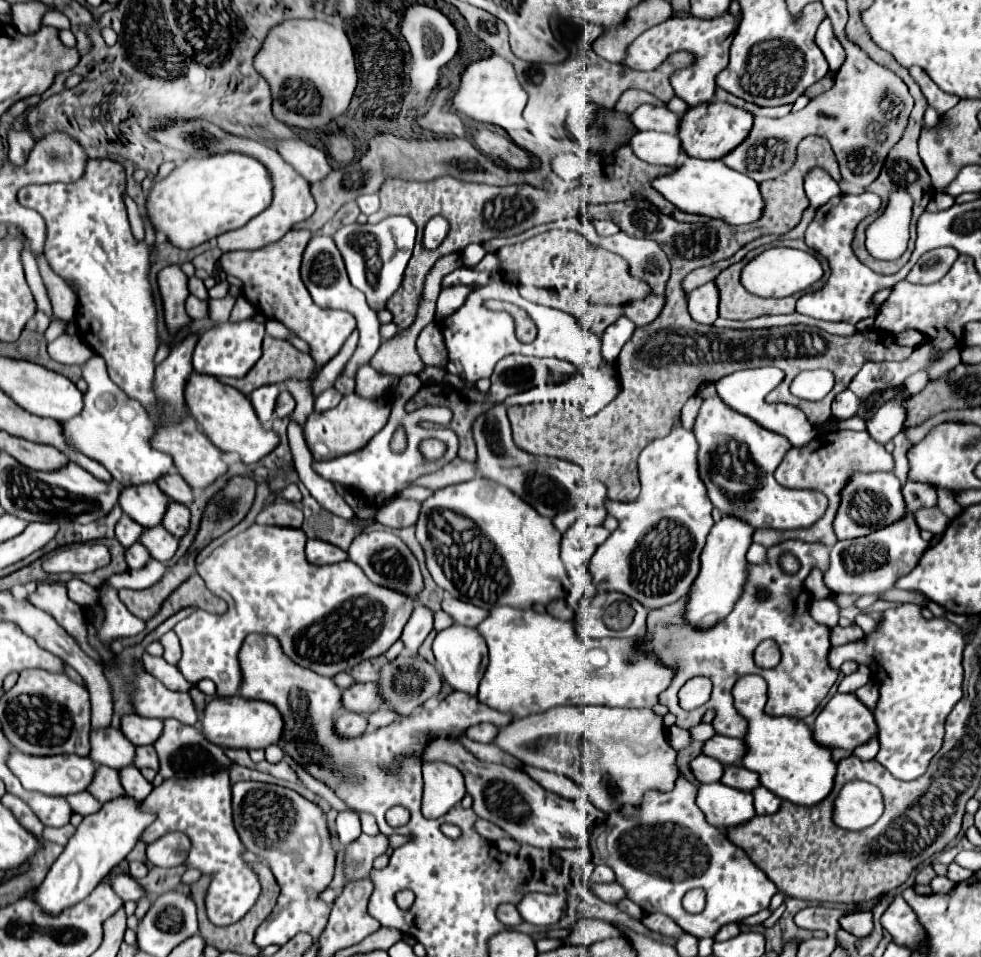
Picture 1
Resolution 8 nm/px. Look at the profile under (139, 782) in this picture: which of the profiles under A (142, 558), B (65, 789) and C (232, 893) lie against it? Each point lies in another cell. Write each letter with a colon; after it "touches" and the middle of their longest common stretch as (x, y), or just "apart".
A: apart
B: apart
C: touches (147, 795)

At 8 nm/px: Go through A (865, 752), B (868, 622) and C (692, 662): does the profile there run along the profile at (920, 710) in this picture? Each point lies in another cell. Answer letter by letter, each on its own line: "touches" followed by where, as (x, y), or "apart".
A: touches (879, 747)
B: touches (877, 628)
C: touches (828, 662)

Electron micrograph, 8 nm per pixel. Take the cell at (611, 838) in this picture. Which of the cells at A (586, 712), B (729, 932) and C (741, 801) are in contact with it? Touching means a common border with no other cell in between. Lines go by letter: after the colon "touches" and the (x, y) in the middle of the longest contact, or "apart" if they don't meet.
A: touches (655, 790)
B: touches (724, 925)
C: touches (703, 813)

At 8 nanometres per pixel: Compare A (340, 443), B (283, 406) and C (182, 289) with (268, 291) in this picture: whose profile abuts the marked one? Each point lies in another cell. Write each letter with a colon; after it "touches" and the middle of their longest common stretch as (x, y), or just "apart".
A: touches (306, 417)
B: touches (292, 397)
C: apart

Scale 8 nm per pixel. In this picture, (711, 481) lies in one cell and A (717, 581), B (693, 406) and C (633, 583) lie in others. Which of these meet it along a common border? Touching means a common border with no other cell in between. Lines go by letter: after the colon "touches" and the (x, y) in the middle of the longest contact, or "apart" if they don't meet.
A: touches (741, 520)
B: touches (697, 416)
C: touches (699, 471)

